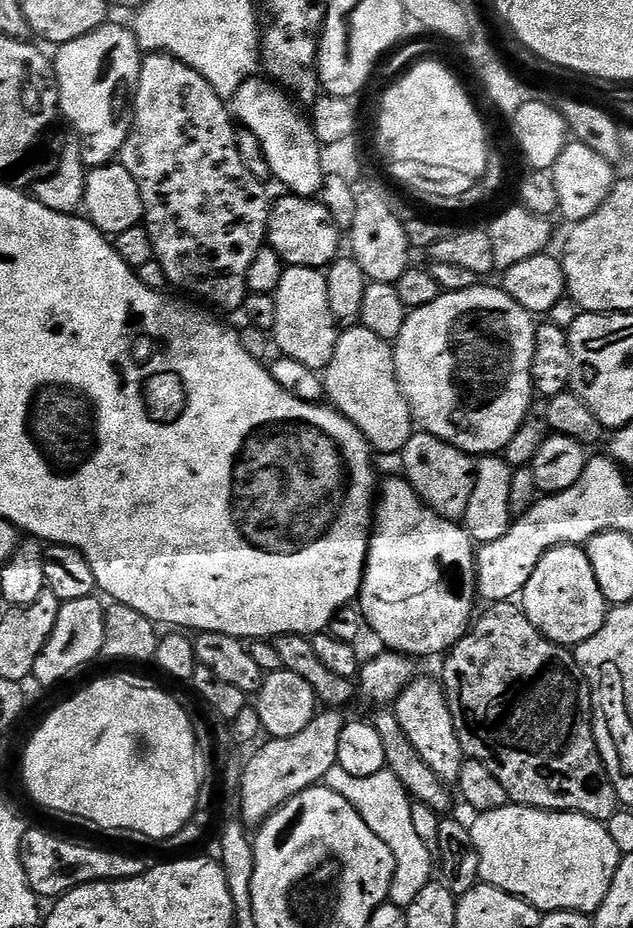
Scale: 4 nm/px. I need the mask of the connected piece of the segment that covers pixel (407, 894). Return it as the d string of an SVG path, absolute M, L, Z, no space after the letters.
M338 766L331 768L324 775L323 783L342 794L342 798L346 798L346 802L350 802L354 810L358 810L366 826L370 826L370 830L374 830L374 834L378 834L378 838L382 838L382 842L390 846L396 859L390 900L398 907L407 909L408 904L414 902L414 898L418 898L418 890L422 890L422 886L426 886L433 879L434 855L414 830L411 817L413 801L404 784L389 770L373 776L351 776Z

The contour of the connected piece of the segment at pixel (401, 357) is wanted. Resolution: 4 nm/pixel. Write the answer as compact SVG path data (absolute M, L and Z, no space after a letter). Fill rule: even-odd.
M480 287L463 288L457 292L441 291L440 296L434 298L434 302L430 302L421 308L411 309L402 330L396 335L392 354L396 367L396 377L400 383L402 394L412 411L413 421L423 431L442 438L447 444L454 445L458 450L468 453L473 458L503 453L504 447L510 442L510 438L514 438L514 434L524 425L524 420L529 416L531 408L528 407L532 404L532 396L534 397L532 359L534 358L536 324L534 323L533 313L526 311L518 302L514 302L514 298L505 294L503 287Z

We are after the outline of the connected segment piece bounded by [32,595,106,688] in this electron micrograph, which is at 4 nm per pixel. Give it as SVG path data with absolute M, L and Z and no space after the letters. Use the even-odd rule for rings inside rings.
M95 595L84 598L74 598L61 603L58 610L58 622L54 626L54 634L50 634L50 642L46 642L46 650L38 654L38 662L34 662L32 676L42 687L48 688L59 680L67 678L71 672L79 670L83 664L88 664L104 650L104 635L106 622L104 614L105 605L96 601Z

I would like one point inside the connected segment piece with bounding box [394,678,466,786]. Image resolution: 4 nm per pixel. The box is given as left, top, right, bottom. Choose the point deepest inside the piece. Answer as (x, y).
(422, 711)

